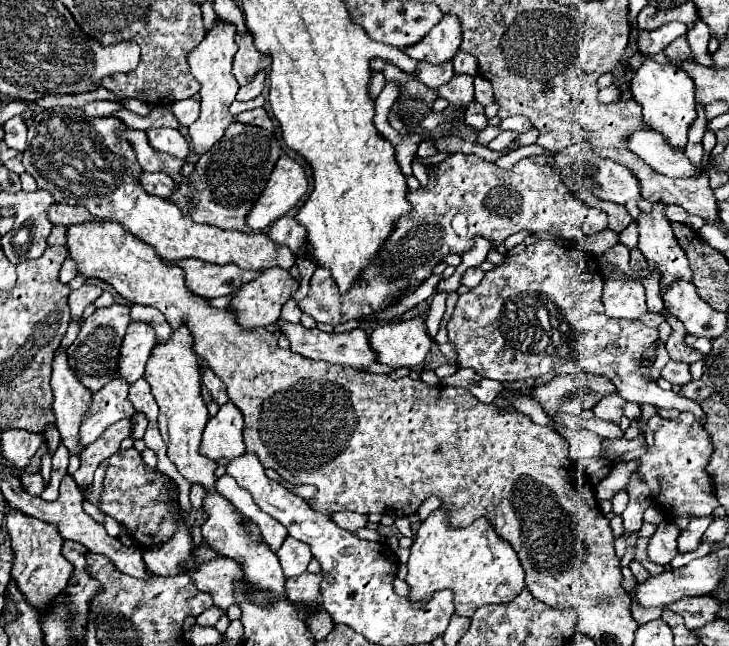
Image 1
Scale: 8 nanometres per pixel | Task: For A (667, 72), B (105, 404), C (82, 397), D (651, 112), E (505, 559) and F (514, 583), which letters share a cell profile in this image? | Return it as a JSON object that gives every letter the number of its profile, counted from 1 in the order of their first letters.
{"A":1,"B":2,"C":3,"D":1,"E":4,"F":4}

